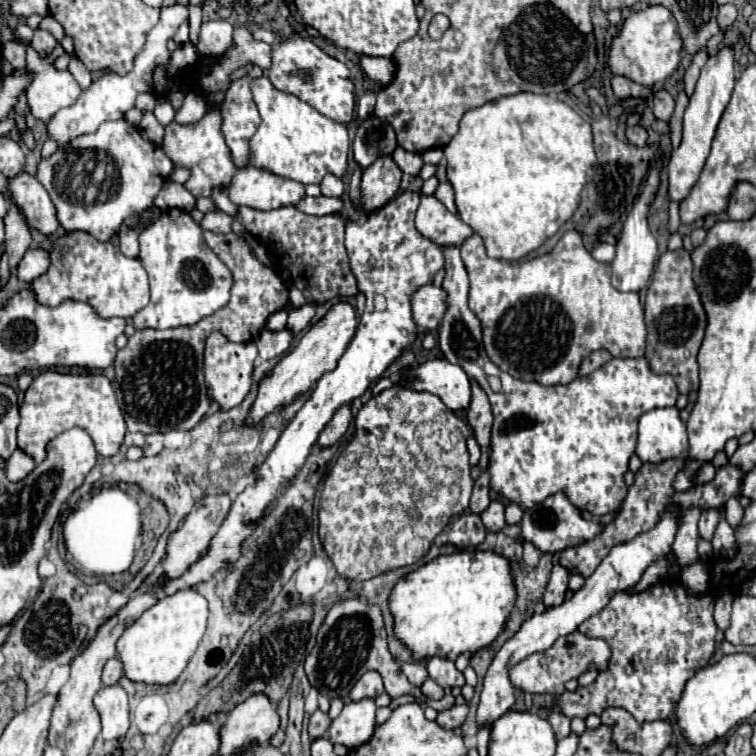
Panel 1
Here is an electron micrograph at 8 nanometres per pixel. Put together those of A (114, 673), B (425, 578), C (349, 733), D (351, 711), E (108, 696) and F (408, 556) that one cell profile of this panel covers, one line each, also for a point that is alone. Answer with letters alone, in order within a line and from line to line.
A
B
C D
E
F

